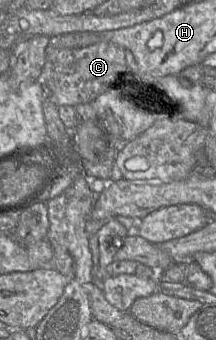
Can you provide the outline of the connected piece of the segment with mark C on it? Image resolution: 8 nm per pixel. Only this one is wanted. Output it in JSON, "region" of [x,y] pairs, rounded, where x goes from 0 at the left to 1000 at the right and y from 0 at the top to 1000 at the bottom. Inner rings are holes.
{"region":[[[463,121],[389,141],[352,141],[343,168],[356,206],[333,218],[264,212],[241,182],[208,182],[171,241],[194,253],[213,291],[259,312],[431,300],[463,276],[519,259],[537,235],[588,215],[583,144],[500,121]]]}

